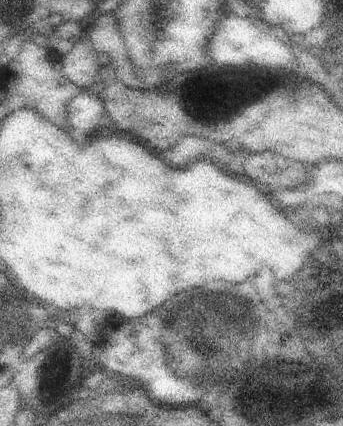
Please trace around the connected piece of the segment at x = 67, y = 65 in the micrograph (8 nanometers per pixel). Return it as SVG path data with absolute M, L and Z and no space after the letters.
M83 33L75 45L71 47L71 51L61 57L61 69L63 69L63 75L75 83L77 87L91 87L95 85L101 75L101 65L97 61L97 49L93 47L93 43L89 41L89 35Z

